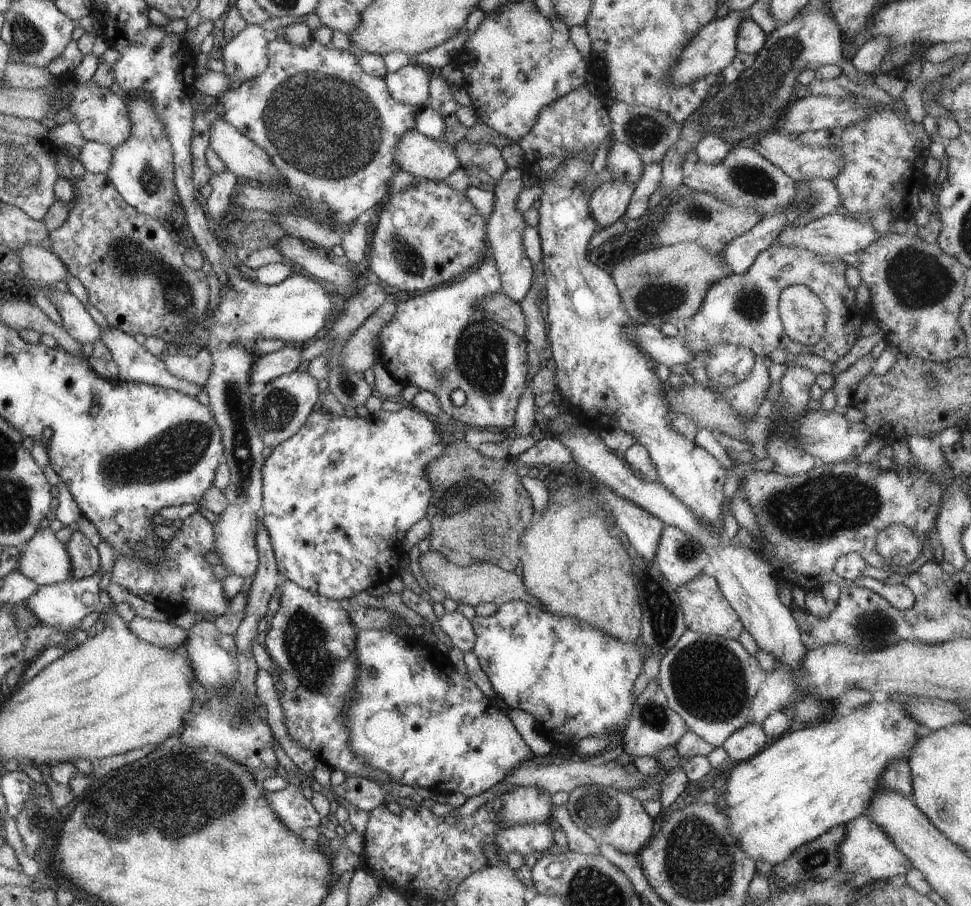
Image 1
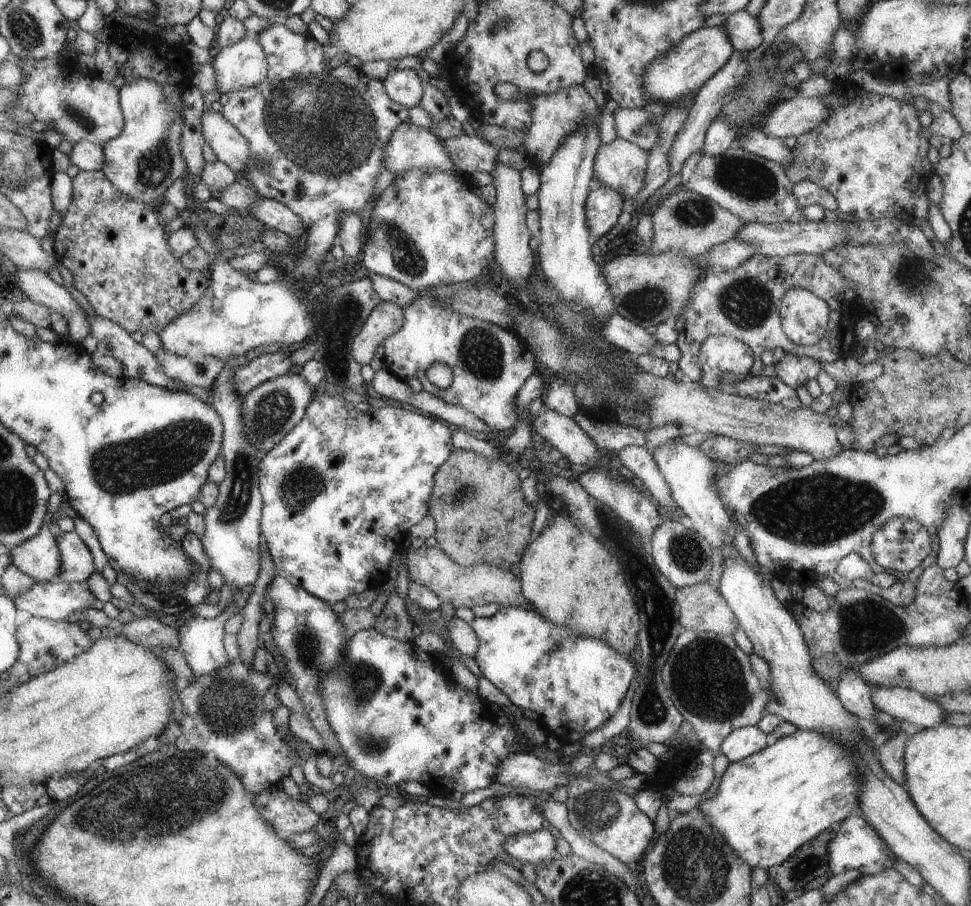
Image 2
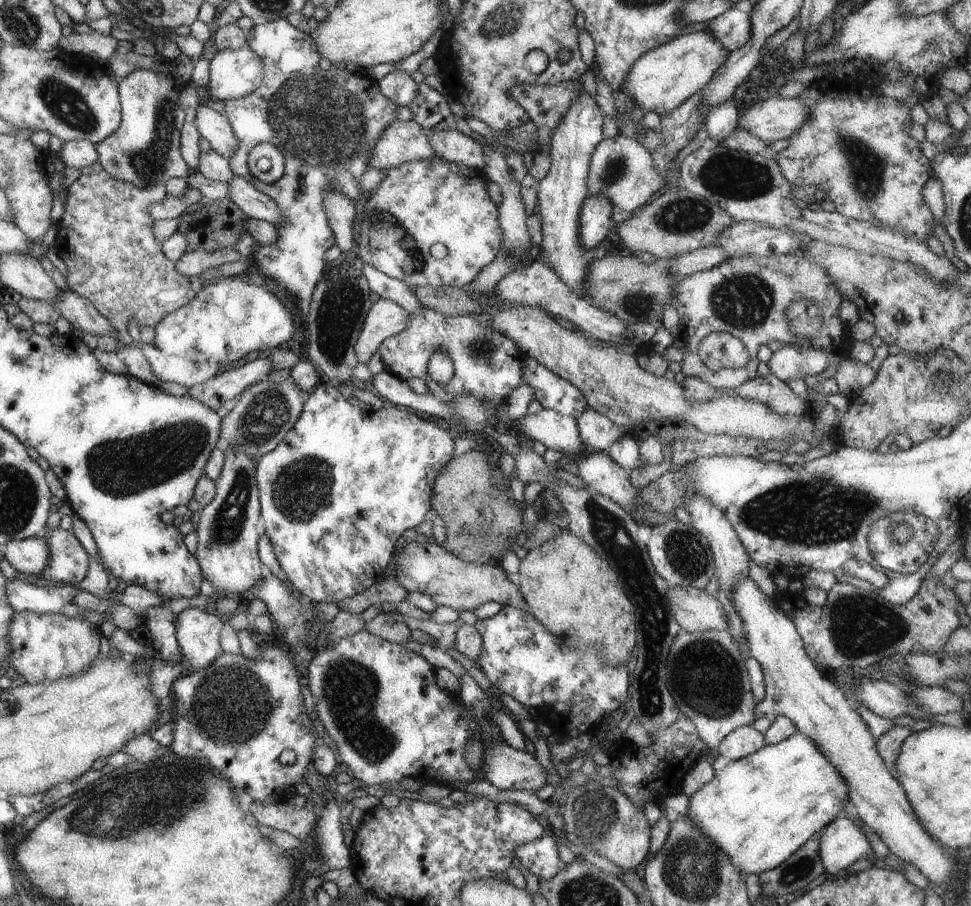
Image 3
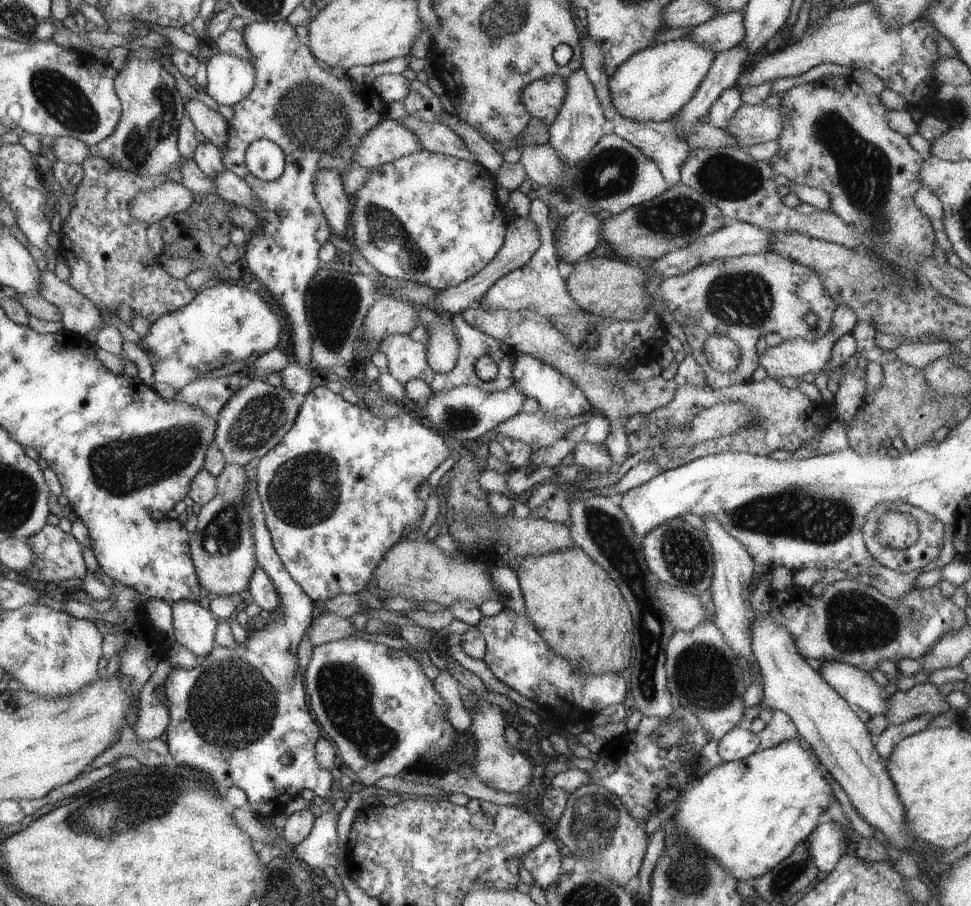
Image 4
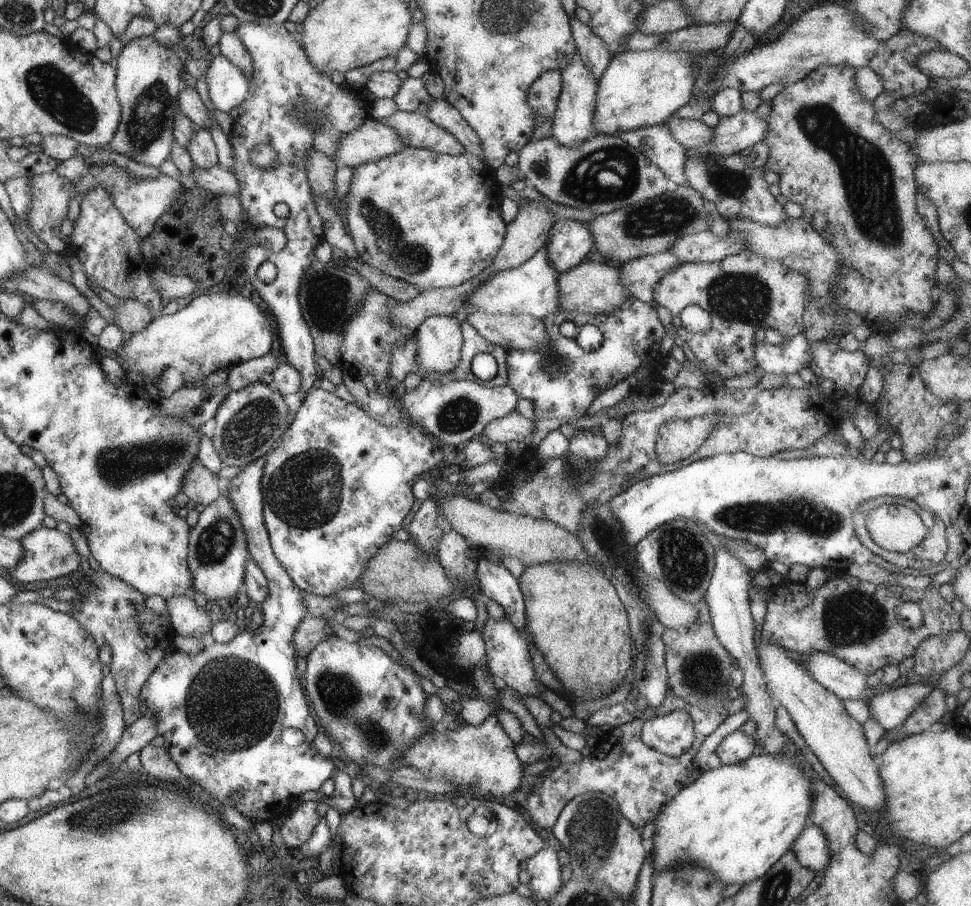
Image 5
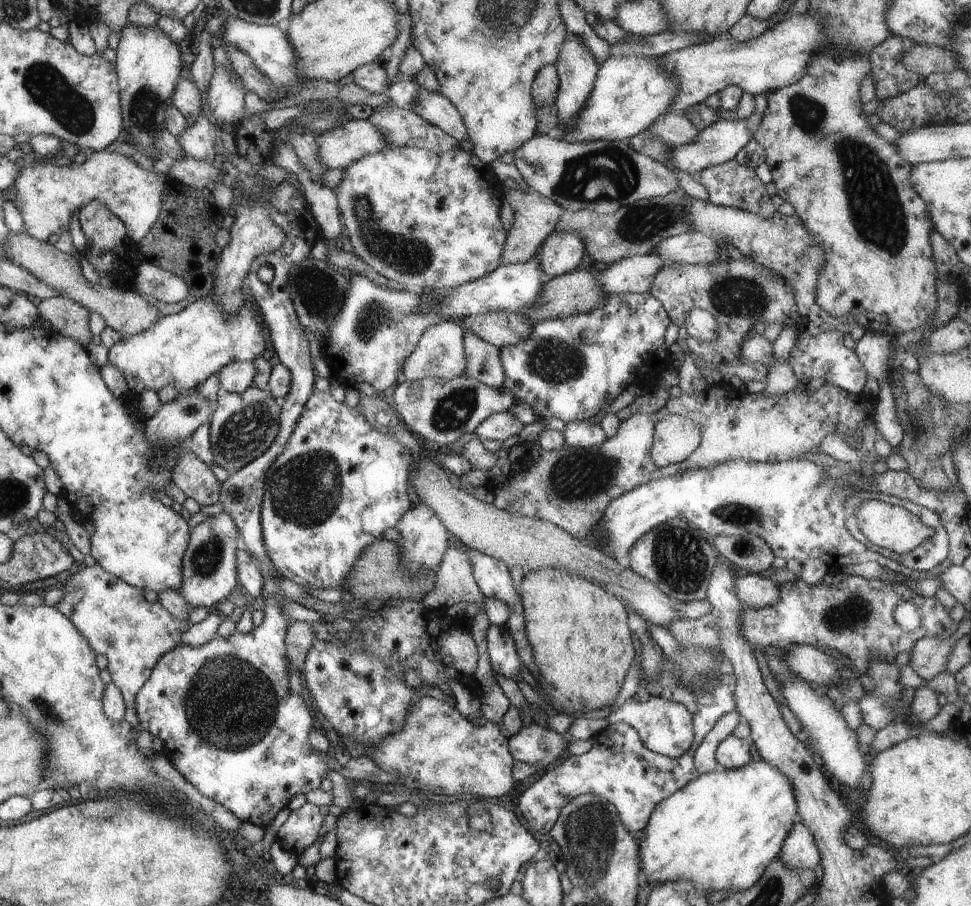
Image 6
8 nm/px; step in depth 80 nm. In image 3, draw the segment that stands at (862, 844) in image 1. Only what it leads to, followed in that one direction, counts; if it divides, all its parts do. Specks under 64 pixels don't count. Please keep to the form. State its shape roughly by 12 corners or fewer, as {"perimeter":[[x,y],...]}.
{"perimeter":[[845,815],[818,834],[825,872],[835,877],[874,855]]}

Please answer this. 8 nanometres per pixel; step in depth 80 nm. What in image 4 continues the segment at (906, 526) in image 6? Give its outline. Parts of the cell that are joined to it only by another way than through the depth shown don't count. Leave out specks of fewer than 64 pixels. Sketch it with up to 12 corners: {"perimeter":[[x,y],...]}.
{"perimeter":[[888,508],[877,522],[883,545],[901,551],[918,540],[911,514]]}

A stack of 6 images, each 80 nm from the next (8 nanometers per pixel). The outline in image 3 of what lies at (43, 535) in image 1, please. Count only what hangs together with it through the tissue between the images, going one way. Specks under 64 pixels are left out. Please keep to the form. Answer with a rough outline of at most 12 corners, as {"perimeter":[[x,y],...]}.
{"perimeter":[[12,539],[6,560],[22,574],[47,568],[47,540]]}

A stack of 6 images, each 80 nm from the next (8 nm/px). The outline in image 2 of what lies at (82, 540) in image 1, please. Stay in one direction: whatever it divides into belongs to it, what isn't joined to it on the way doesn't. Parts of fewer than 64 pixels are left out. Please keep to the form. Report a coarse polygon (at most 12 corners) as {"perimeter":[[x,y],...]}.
{"perimeter":[[75,531],[56,538],[58,580],[81,583],[94,569],[90,550]]}

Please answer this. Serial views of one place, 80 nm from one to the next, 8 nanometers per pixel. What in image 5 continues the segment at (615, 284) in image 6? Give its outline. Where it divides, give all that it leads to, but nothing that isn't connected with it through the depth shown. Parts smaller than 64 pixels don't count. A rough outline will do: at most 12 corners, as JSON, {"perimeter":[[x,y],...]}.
{"perimeter":[[666,251],[630,259],[619,281],[632,297],[654,301],[655,284],[681,264]]}

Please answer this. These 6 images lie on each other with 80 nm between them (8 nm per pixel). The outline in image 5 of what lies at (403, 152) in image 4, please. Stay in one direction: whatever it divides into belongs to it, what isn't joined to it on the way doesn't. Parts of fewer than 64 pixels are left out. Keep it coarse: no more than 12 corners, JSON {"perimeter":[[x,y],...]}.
{"perimeter":[[368,118],[339,138],[331,159],[361,164],[408,146],[392,127]]}

